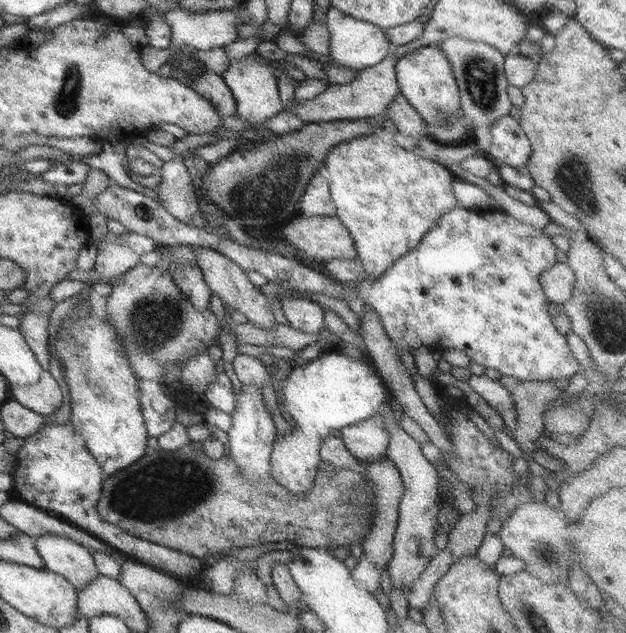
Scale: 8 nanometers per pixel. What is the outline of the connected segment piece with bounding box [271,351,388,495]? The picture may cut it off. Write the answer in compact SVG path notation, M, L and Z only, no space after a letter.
M324 351L312 362L304 367L292 369L290 376L283 382L282 398L284 400L284 415L292 417L296 421L296 429L286 435L277 435L274 443L274 450L271 454L271 476L284 486L286 491L292 495L304 495L315 485L317 470L321 456L319 453L319 440L332 428L344 428L360 421L368 420L378 414L379 406L387 402L388 391L375 365L365 359L350 358L342 353Z

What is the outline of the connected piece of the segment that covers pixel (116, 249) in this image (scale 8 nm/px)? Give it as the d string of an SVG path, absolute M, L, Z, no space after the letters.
M126 235L116 236L114 243L97 244L94 272L98 281L109 282L110 278L128 273L140 263L140 257L126 245Z

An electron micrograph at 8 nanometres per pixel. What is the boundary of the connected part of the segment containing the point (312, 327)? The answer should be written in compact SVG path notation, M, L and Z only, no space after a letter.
M290 298L281 304L289 325L299 331L317 333L324 329L324 308L316 301L305 298Z

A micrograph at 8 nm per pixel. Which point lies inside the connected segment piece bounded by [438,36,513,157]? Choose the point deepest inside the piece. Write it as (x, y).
(478, 68)

